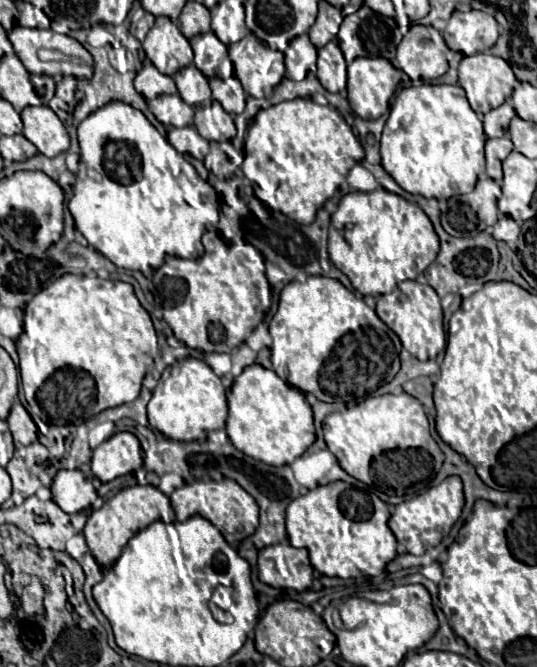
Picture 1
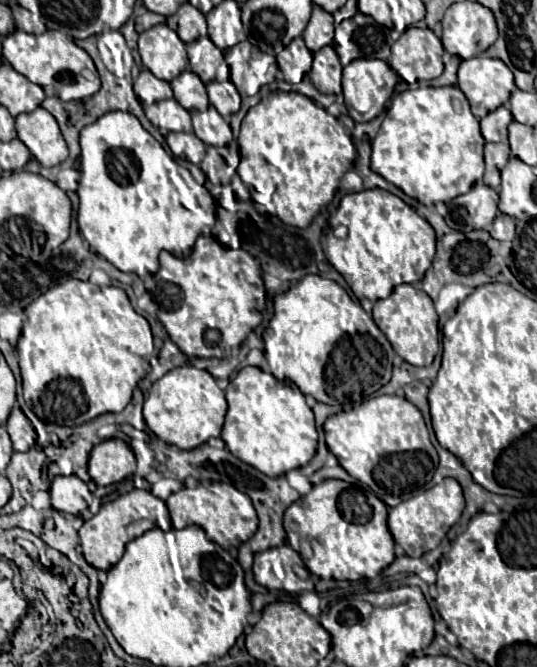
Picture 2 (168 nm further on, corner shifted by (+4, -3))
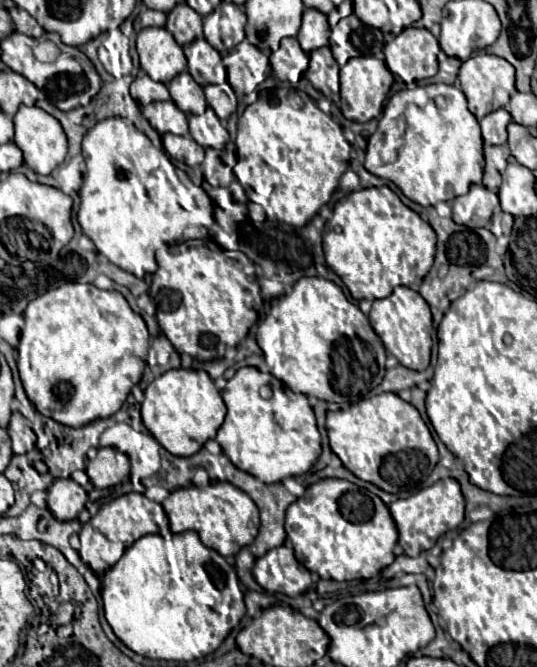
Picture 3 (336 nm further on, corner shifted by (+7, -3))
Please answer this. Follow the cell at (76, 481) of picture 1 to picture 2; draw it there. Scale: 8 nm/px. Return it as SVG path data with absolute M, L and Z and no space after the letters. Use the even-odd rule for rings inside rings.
M75 475L55 477L49 487L51 505L61 513L71 513L71 515L79 515L83 509L89 509L94 500L91 493L87 485Z

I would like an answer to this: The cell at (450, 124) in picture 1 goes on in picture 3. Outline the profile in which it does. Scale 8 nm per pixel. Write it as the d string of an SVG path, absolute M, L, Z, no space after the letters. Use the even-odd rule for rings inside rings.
M436 83L407 87L394 93L384 107L384 115L378 129L368 139L366 163L364 167L382 179L388 179L400 187L400 191L418 205L436 205L440 201L450 201L458 195L466 195L470 185L482 183L484 155L482 155L482 135L476 117L468 111L466 97L456 85Z

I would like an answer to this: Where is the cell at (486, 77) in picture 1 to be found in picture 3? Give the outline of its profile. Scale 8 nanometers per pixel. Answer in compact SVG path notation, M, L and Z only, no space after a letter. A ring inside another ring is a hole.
M482 53L482 55L474 55L474 57L470 57L468 61L462 63L458 79L460 79L462 91L468 99L468 109L478 119L482 119L484 115L492 113L498 107L502 107L510 99L510 93L514 89L514 67L502 57Z

